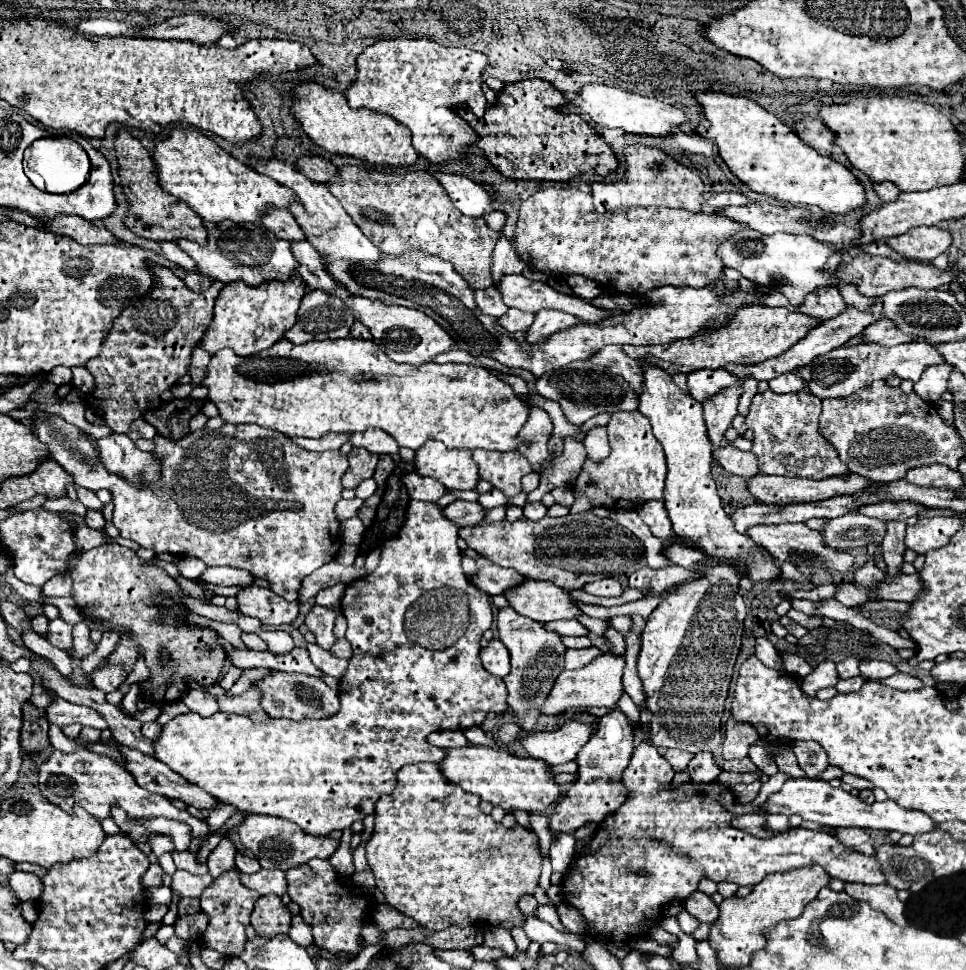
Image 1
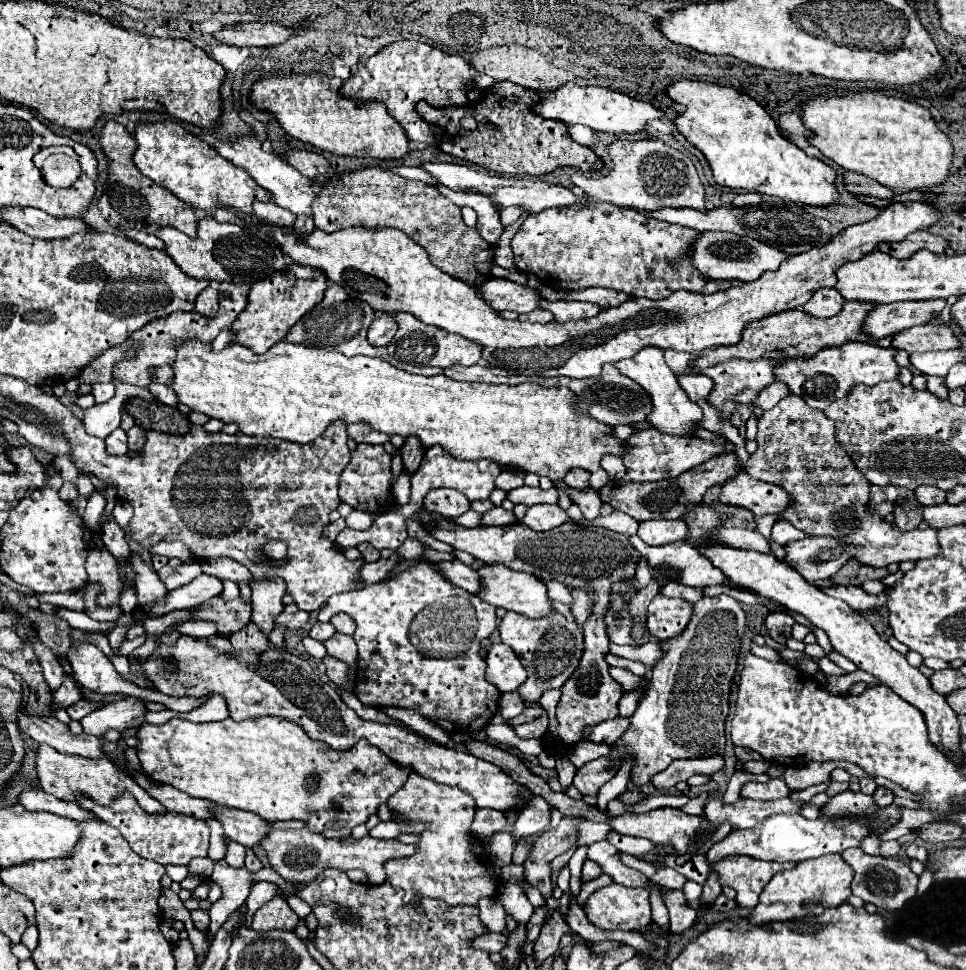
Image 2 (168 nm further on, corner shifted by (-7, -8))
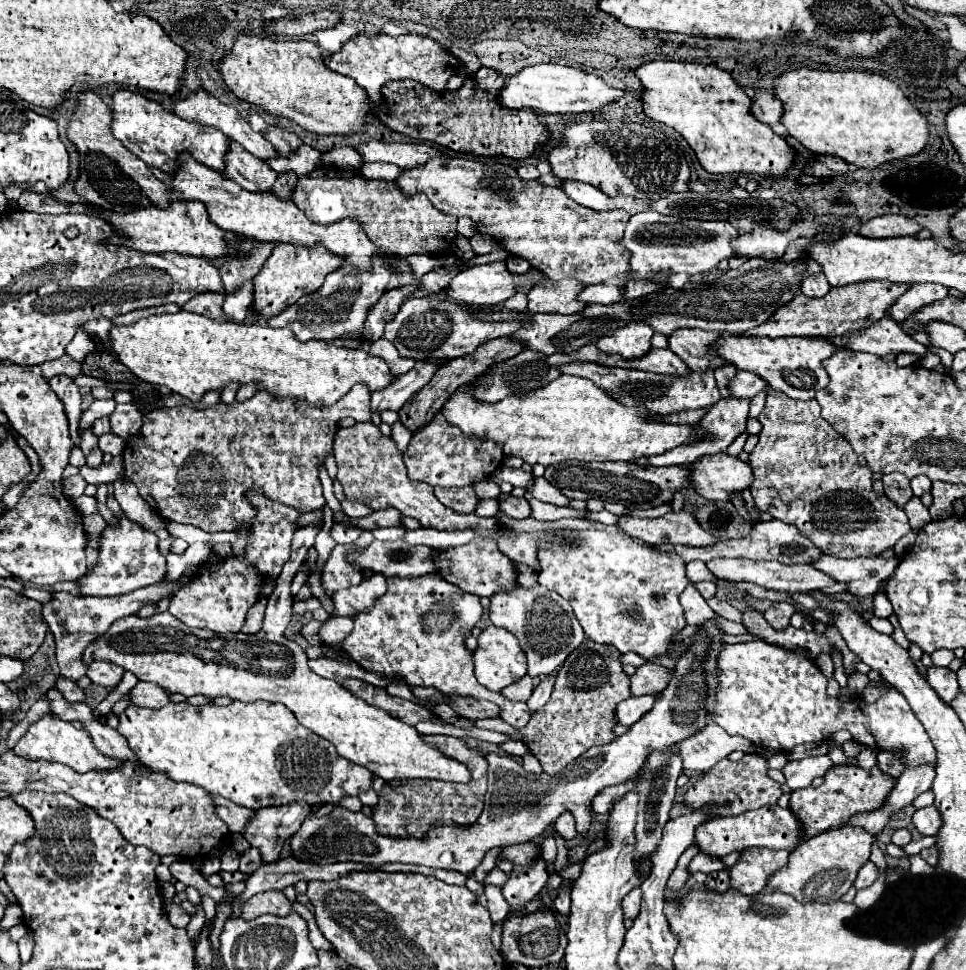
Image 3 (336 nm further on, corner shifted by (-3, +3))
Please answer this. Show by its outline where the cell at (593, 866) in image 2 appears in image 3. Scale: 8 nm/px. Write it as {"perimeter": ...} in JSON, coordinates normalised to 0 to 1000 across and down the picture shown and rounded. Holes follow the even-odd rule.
{"perimeter":[[[591,908],[591,912],[589,914],[583,914],[581,921],[575,927],[572,933],[575,938],[582,943],[588,944],[590,941],[591,927],[590,927],[590,919],[593,913],[593,909]]]}

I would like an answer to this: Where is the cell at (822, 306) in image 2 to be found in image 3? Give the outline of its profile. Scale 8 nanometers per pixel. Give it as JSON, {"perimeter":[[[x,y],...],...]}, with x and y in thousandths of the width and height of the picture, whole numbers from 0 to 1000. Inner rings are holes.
{"perimeter":[[[844,281],[844,284],[835,286],[835,288],[829,292],[829,300],[831,300],[835,306],[852,306],[852,304],[856,304],[858,298],[860,298],[860,294],[856,292],[856,288],[854,288],[852,281]]]}

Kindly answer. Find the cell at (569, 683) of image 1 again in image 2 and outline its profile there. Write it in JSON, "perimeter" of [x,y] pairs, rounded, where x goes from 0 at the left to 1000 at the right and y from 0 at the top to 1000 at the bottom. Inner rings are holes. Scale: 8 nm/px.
{"perimeter":[[[548,728],[548,730],[543,730],[541,736],[537,736],[535,740],[531,740],[529,746],[535,748],[535,746],[541,746],[541,744],[550,744],[550,742],[562,738],[562,734],[564,734],[564,730],[560,730],[560,728]]]}

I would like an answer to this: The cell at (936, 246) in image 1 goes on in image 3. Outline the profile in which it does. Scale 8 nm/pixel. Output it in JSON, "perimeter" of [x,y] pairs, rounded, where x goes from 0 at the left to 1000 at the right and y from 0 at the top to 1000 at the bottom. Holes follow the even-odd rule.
{"perimeter":[[[914,222],[914,224],[904,224],[895,230],[889,232],[887,240],[893,244],[904,244],[904,246],[916,246],[916,244],[935,244],[935,242],[947,242],[953,238],[949,228],[943,228],[941,224],[935,222]]]}

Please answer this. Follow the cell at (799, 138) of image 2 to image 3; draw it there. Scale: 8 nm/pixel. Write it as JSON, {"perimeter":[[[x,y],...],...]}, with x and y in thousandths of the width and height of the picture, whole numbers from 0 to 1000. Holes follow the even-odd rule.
{"perimeter":[[[784,92],[777,100],[777,116],[786,125],[796,129],[800,135],[811,135],[813,137],[813,131],[808,129],[811,108],[808,108],[808,104],[802,102],[800,96]]]}

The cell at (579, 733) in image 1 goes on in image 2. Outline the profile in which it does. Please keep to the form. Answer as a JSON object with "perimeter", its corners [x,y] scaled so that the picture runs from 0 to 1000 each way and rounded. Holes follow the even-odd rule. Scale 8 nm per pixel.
{"perimeter":[[[635,740],[635,742],[626,742],[620,744],[612,751],[608,751],[608,765],[626,765],[626,767],[637,767],[637,763],[641,759],[647,757],[651,748],[649,740]]]}

